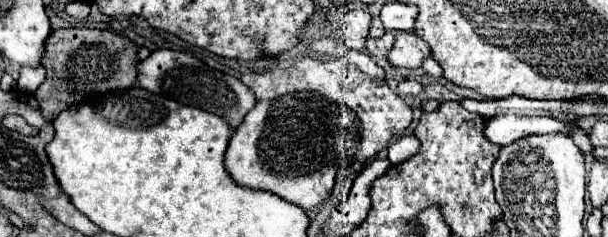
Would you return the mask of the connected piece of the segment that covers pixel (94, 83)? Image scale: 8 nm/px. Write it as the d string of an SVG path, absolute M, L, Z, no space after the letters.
M70 28L70 30L56 30L48 36L44 44L44 60L42 66L46 68L44 84L34 92L44 118L54 120L62 110L72 104L84 102L92 94L104 94L108 90L126 90L136 82L136 46L122 38L120 34L108 30L90 30L90 28Z

